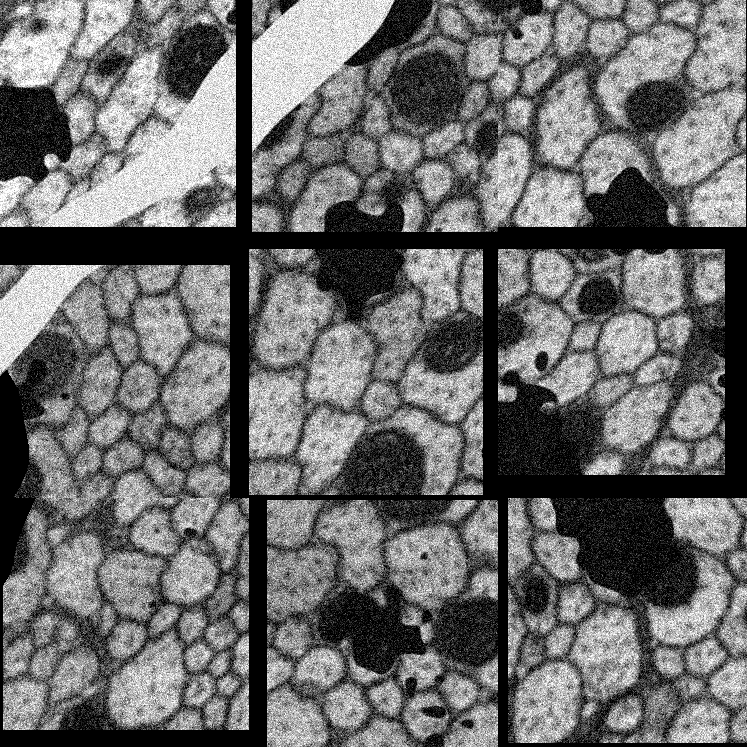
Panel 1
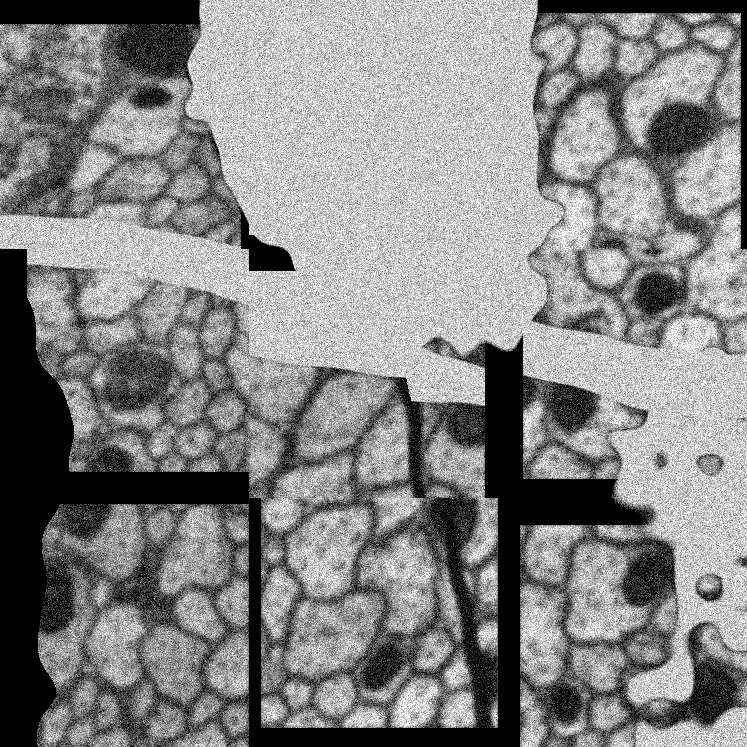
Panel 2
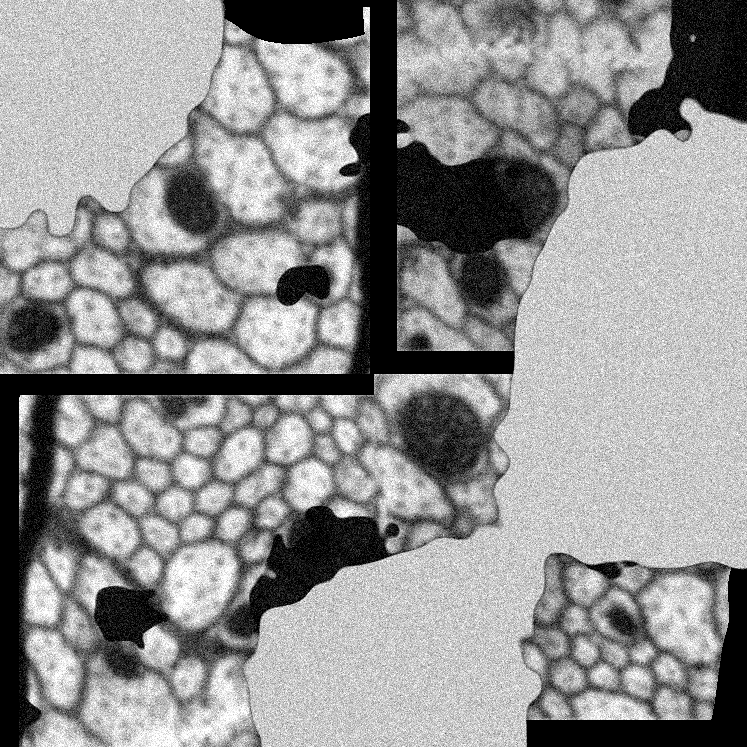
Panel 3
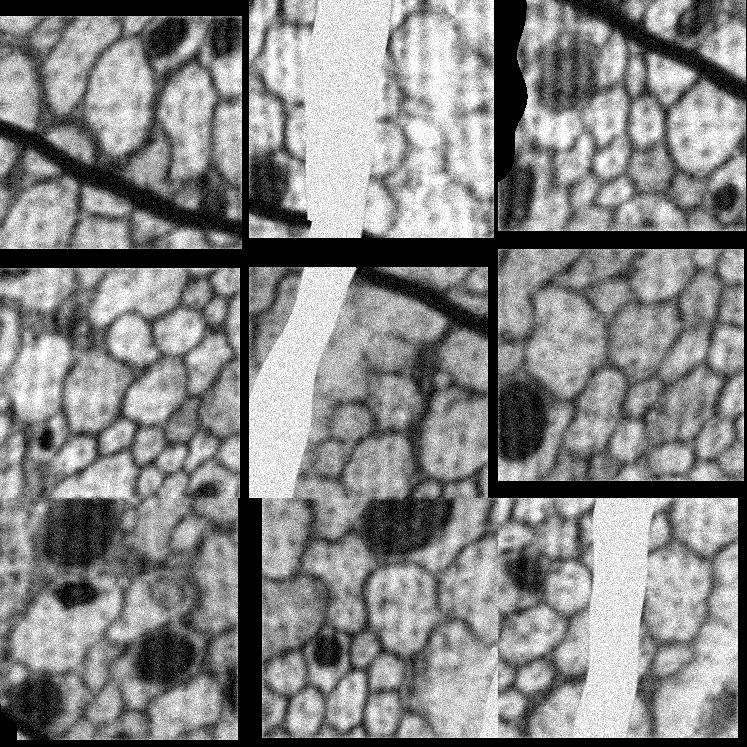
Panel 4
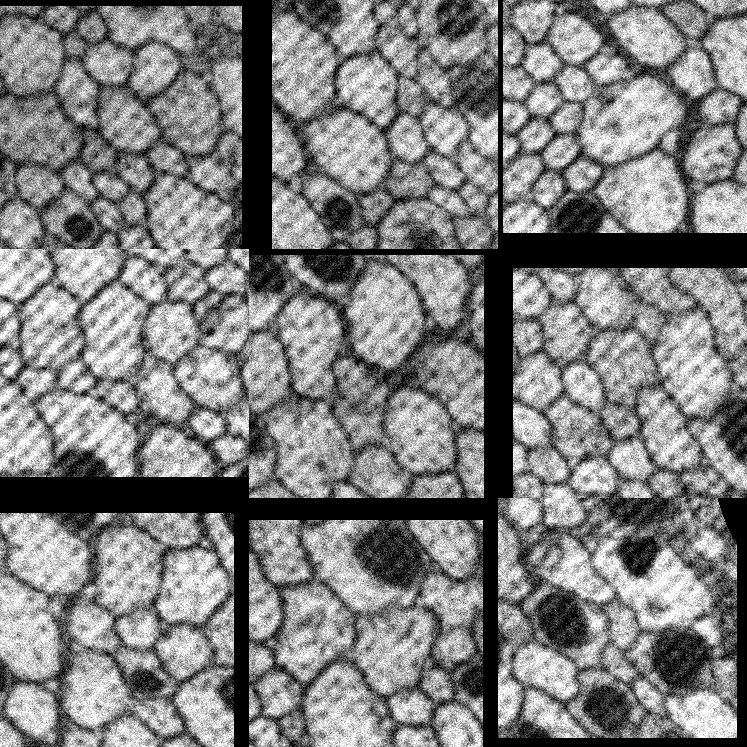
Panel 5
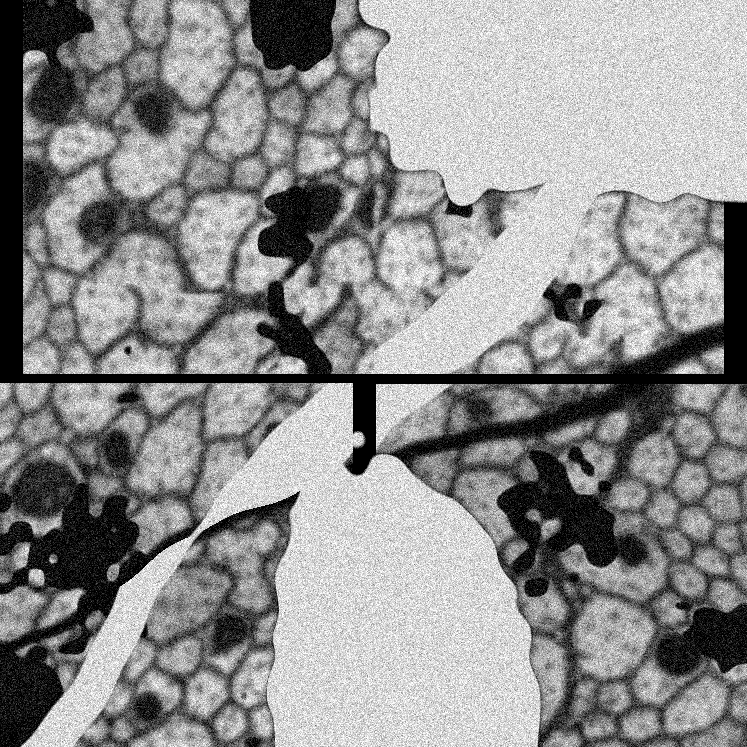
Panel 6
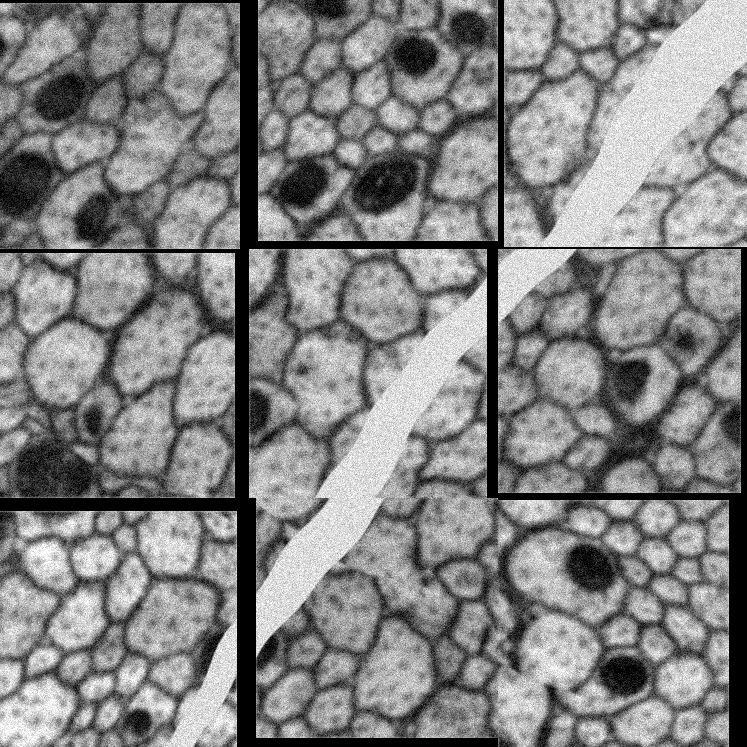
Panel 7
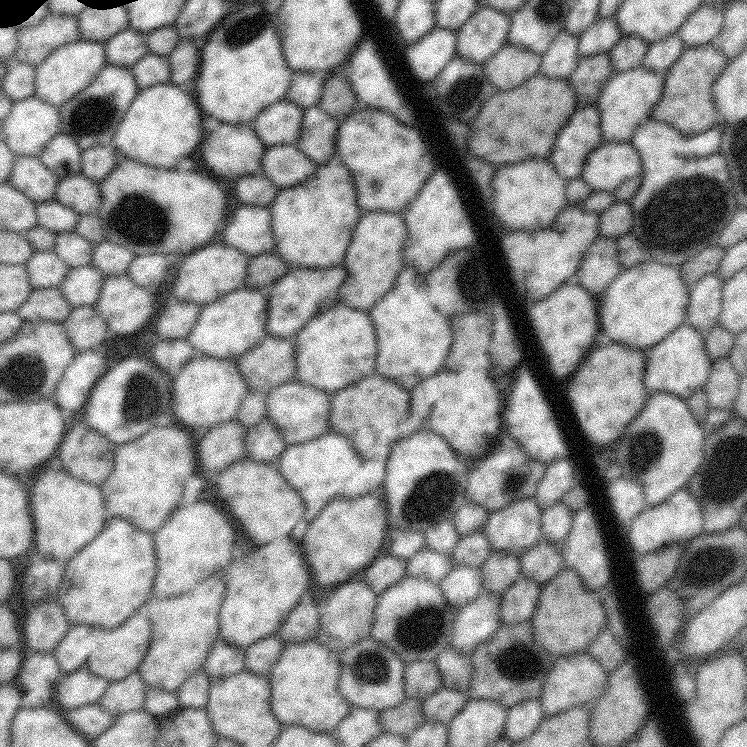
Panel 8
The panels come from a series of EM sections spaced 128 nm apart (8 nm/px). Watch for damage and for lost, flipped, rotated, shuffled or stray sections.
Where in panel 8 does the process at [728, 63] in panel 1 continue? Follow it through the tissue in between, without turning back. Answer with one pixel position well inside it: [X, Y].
[185, 619]

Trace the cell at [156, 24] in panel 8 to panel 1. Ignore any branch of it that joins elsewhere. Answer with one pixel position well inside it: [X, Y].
[700, 726]

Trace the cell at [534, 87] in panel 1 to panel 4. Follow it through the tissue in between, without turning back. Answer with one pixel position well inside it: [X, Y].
[537, 675]

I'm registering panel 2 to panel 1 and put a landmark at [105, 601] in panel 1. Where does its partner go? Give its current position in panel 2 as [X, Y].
[154, 668]

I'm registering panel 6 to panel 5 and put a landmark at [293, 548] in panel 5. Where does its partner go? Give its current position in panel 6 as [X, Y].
[430, 471]

